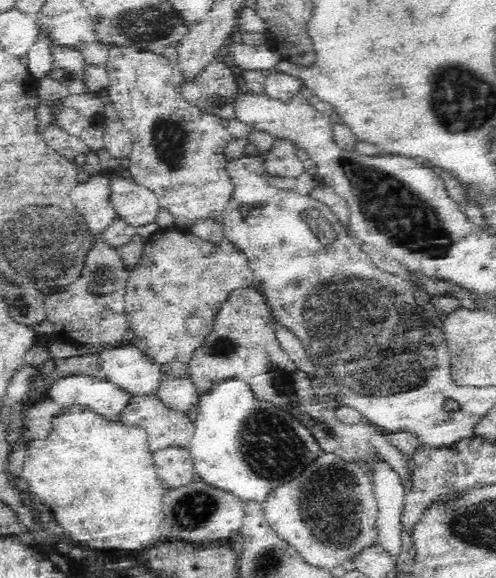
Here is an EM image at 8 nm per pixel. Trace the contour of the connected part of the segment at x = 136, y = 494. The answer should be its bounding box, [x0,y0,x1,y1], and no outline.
[16,407,166,551]

